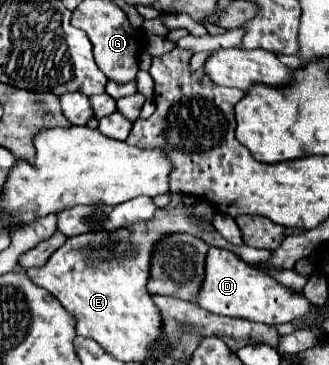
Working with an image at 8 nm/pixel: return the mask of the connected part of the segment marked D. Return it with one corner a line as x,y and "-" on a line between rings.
210,246
210,250
206,254
204,280
196,294
196,304
214,314
246,318
246,320
264,322
270,326
292,322
294,318
304,316
304,312
310,310
310,306
312,306
302,294
294,294
292,290
284,288
270,276
264,276
264,272
242,262
234,252
222,250
216,246

